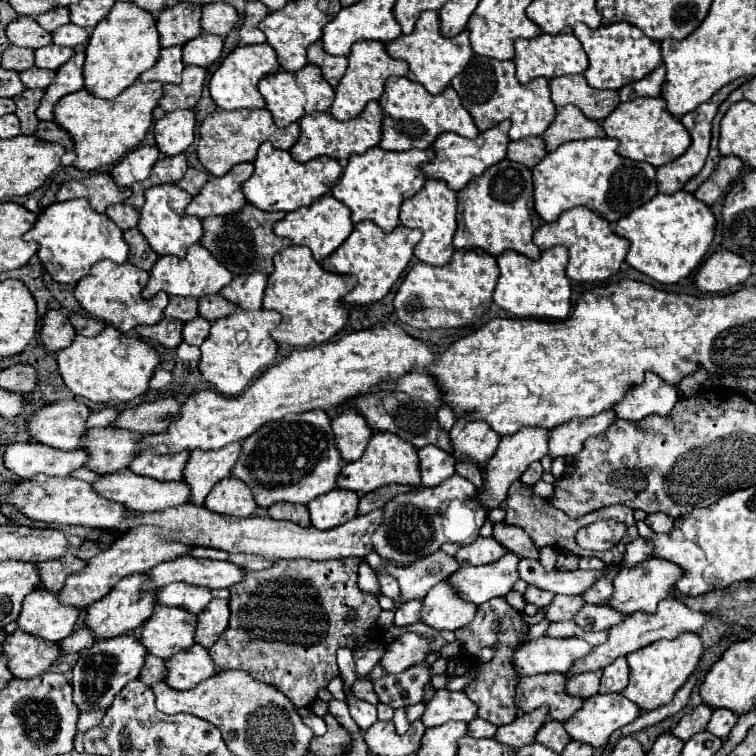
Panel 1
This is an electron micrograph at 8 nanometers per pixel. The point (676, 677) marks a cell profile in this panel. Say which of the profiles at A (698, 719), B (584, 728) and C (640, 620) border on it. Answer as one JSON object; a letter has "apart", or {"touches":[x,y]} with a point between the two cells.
{"A":"apart","B":{"touches":[631,701]},"C":{"touches":[661,639]}}

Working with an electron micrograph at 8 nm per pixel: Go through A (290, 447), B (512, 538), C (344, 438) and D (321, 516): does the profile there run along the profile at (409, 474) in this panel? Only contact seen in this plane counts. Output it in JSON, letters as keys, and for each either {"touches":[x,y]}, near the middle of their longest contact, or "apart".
{"A":{"touches":[338,474]},"B":"apart","C":{"touches":[363,451]},"D":{"touches":[349,490]}}

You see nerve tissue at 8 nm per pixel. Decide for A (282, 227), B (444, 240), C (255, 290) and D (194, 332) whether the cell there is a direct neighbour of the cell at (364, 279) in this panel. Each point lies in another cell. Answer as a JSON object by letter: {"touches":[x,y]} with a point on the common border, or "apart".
{"A":{"touches":[343,241]},"B":{"touches":[418,231]},"C":"apart","D":"apart"}

